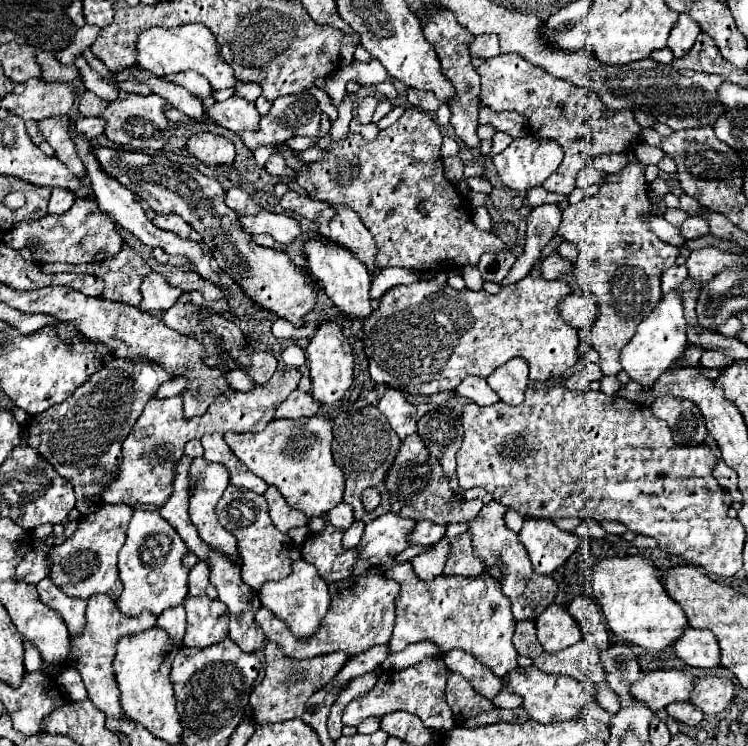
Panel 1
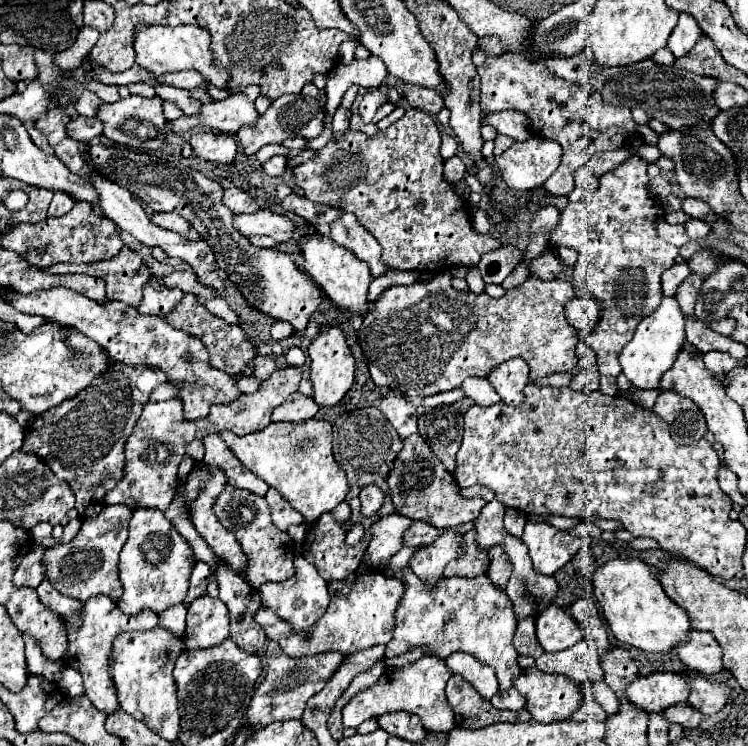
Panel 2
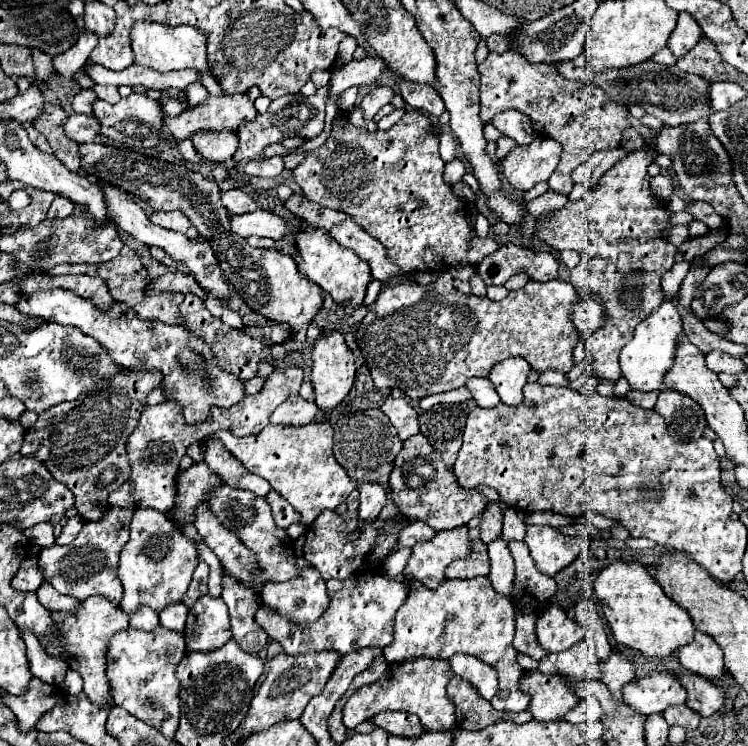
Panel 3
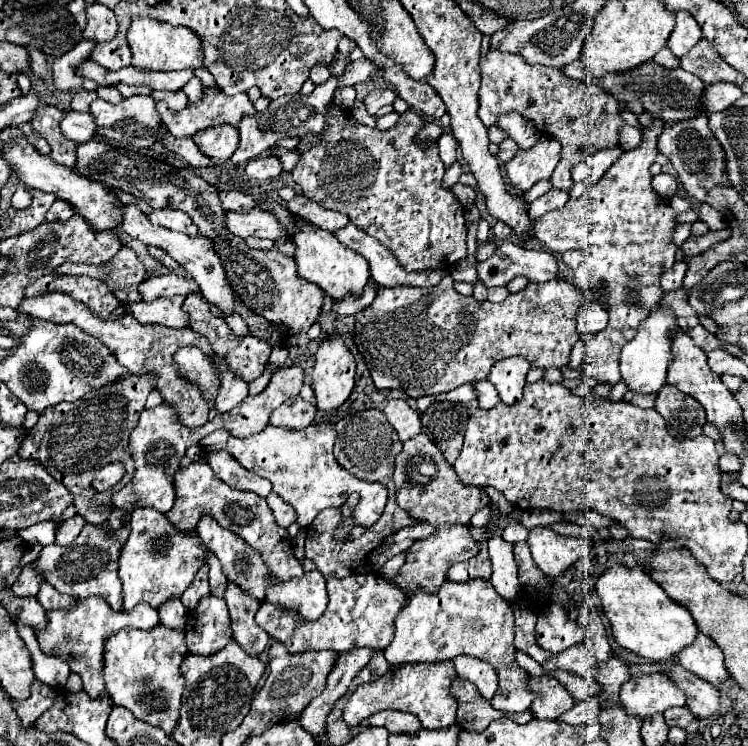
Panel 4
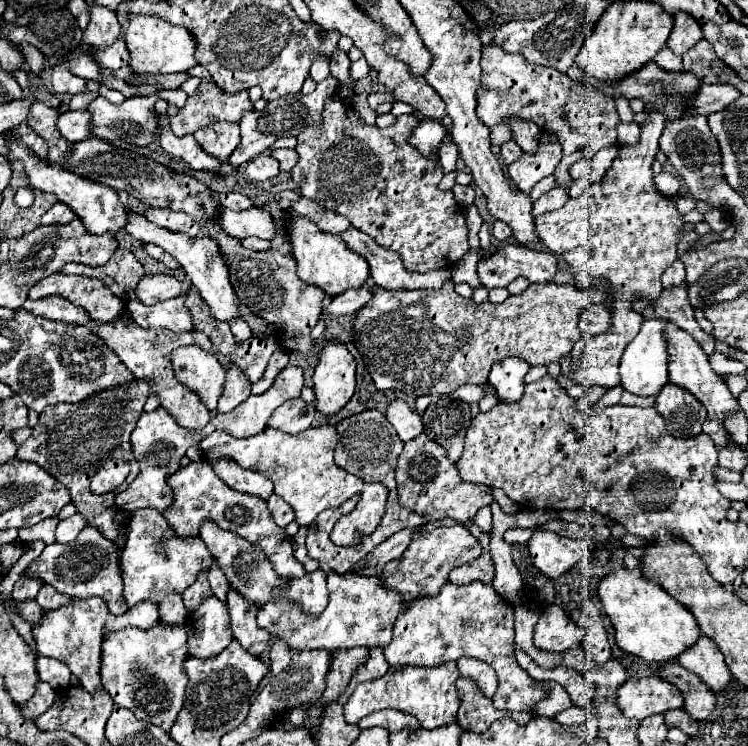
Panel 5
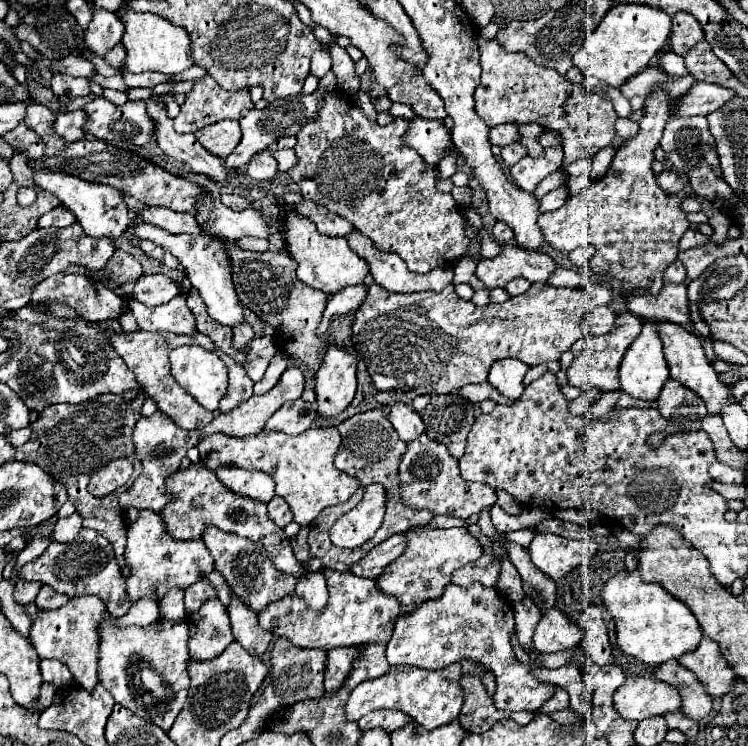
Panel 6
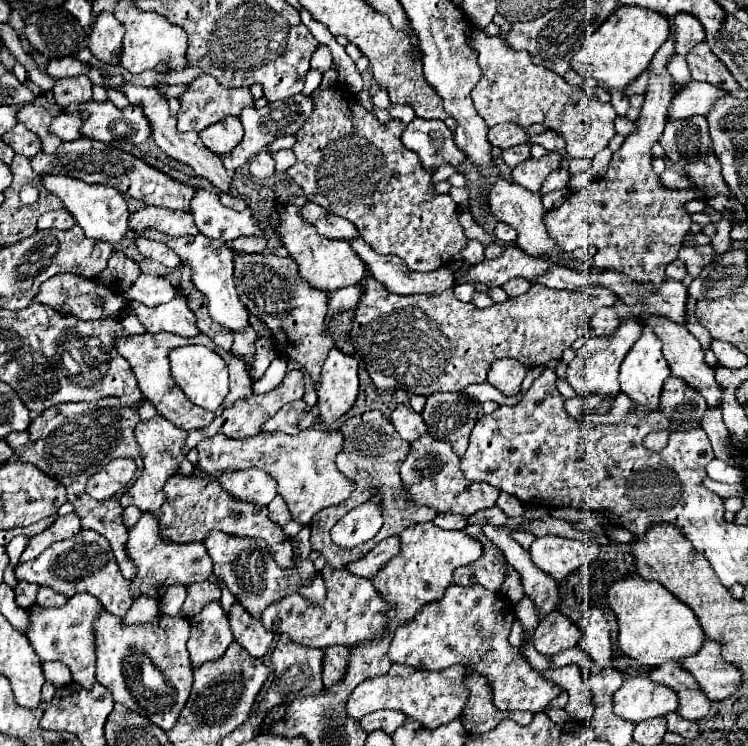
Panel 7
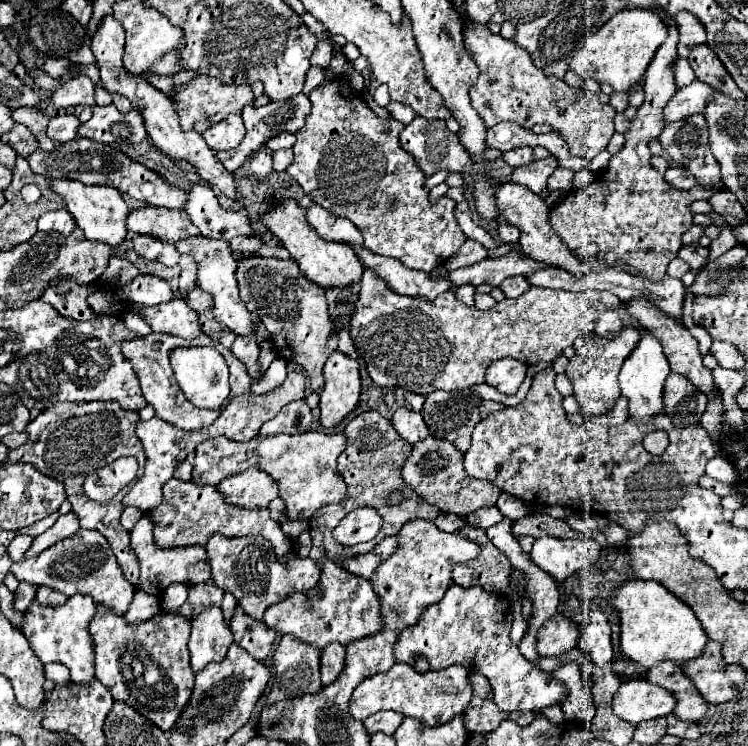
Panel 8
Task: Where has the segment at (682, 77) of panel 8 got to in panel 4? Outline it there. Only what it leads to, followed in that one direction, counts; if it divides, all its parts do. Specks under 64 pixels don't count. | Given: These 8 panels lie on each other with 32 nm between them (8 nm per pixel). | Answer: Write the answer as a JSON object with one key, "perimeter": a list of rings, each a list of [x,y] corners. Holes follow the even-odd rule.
{"perimeter":[[[662,48],[658,54],[656,54],[656,64],[664,66],[664,68],[678,68],[680,66],[680,58],[674,56],[668,48]]]}

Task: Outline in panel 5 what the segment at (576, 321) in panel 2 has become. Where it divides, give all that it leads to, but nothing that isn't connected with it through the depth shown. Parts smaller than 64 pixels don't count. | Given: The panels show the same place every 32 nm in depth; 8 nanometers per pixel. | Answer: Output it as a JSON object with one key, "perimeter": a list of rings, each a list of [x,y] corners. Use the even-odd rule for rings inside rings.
{"perimeter":[[[604,304],[592,306],[586,312],[582,312],[582,316],[580,316],[582,332],[592,334],[592,336],[606,332],[610,328],[610,322],[612,322],[612,310]]]}

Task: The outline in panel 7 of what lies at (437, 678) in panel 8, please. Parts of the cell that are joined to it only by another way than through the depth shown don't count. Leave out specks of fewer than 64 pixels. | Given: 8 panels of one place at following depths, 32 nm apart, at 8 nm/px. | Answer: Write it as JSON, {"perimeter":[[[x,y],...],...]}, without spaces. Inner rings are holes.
{"perimeter":[[[392,664],[392,668],[386,674],[364,680],[352,692],[346,712],[354,720],[360,720],[370,712],[392,708],[406,714],[408,718],[418,720],[426,728],[438,728],[462,714],[462,708],[470,694],[470,690],[464,684],[464,676],[466,676],[466,668],[462,664],[454,664],[452,668],[444,668],[440,672],[418,670],[406,664]]]}

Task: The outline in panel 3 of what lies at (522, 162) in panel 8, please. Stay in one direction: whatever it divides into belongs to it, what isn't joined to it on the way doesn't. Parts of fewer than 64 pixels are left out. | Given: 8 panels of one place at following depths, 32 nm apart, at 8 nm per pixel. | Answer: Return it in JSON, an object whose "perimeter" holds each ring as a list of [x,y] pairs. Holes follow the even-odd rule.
{"perimeter":[[[508,136],[500,138],[498,140],[498,150],[496,150],[496,160],[504,160],[514,148],[516,148],[516,142],[512,138],[508,138]]]}

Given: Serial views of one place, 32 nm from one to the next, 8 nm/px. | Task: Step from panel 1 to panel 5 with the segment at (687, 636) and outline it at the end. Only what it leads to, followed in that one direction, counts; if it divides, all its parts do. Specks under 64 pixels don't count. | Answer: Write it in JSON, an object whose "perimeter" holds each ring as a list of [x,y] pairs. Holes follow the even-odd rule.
{"perimeter":[[[700,636],[700,640],[688,648],[688,652],[682,652],[678,662],[686,670],[694,672],[714,694],[724,692],[732,680],[732,672],[728,670],[722,652],[706,636]]]}

